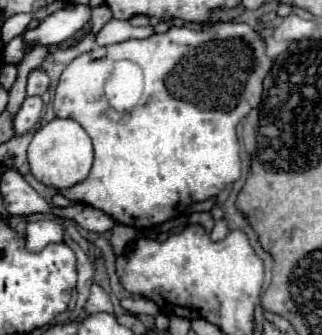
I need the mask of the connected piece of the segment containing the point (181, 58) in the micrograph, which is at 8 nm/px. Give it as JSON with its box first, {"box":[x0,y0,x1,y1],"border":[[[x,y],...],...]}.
{"box":[54,23,272,229],"border":[[[214,23],[206,31],[190,31],[186,27],[170,27],[166,33],[154,33],[148,39],[128,39],[122,43],[96,47],[88,53],[82,53],[76,57],[60,75],[60,83],[56,87],[54,97],[54,113],[56,117],[70,117],[76,123],[84,127],[84,131],[90,135],[94,145],[94,165],[90,169],[90,175],[68,189],[58,189],[60,195],[74,203],[86,203],[90,207],[96,207],[110,215],[116,223],[128,225],[134,229],[152,229],[176,215],[180,215],[188,205],[206,201],[210,197],[216,197],[226,185],[234,183],[240,177],[240,145],[236,127],[242,117],[250,113],[258,105],[258,99],[262,95],[262,79],[266,77],[268,69],[272,67],[272,59],[266,57],[266,43],[262,37],[246,23]]]}

